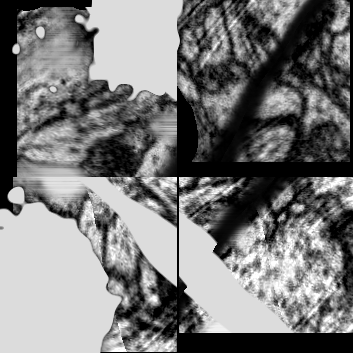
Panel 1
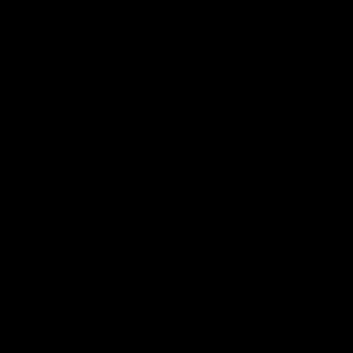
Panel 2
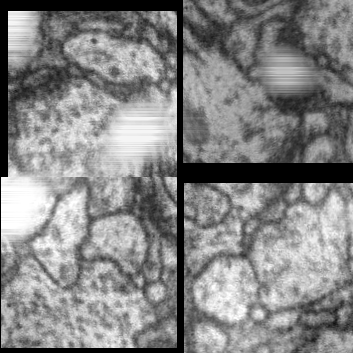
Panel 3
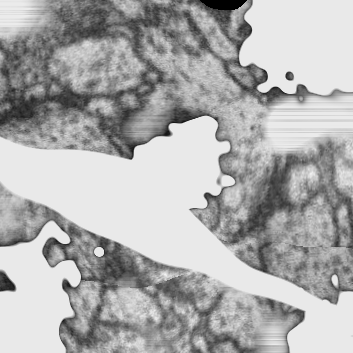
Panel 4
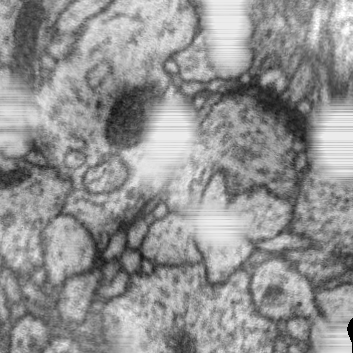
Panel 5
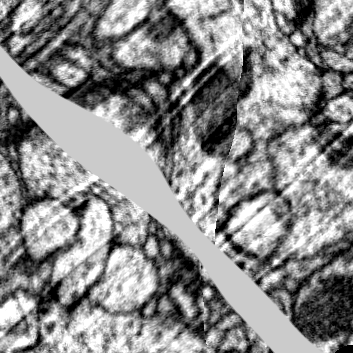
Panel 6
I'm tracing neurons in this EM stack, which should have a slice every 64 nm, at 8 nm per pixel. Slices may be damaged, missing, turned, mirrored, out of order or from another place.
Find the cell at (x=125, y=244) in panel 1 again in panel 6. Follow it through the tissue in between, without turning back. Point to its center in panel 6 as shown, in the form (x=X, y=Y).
(x=47, y=224)

